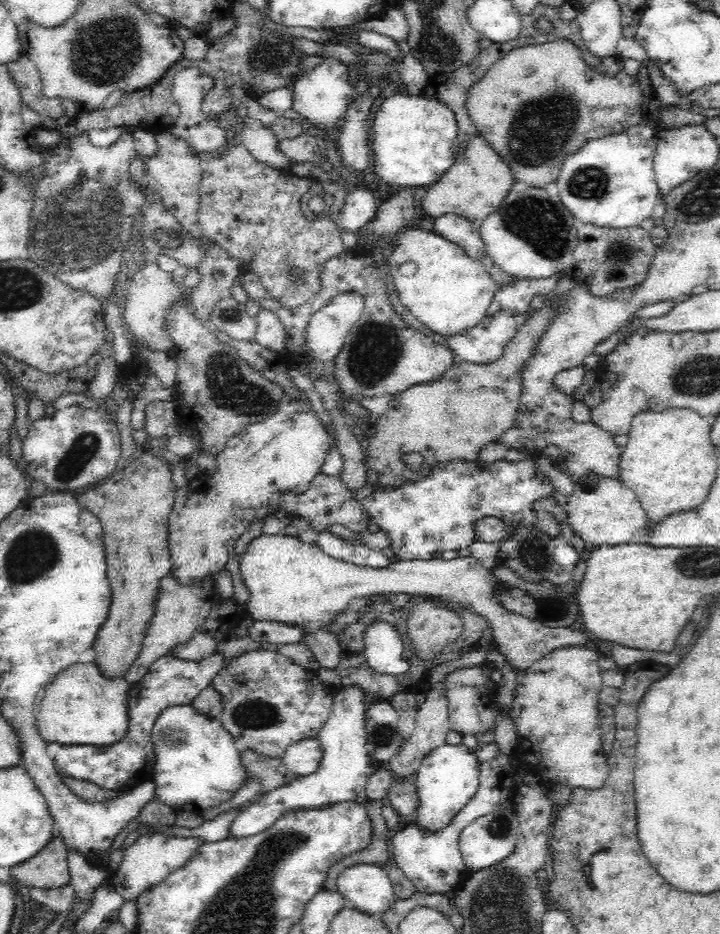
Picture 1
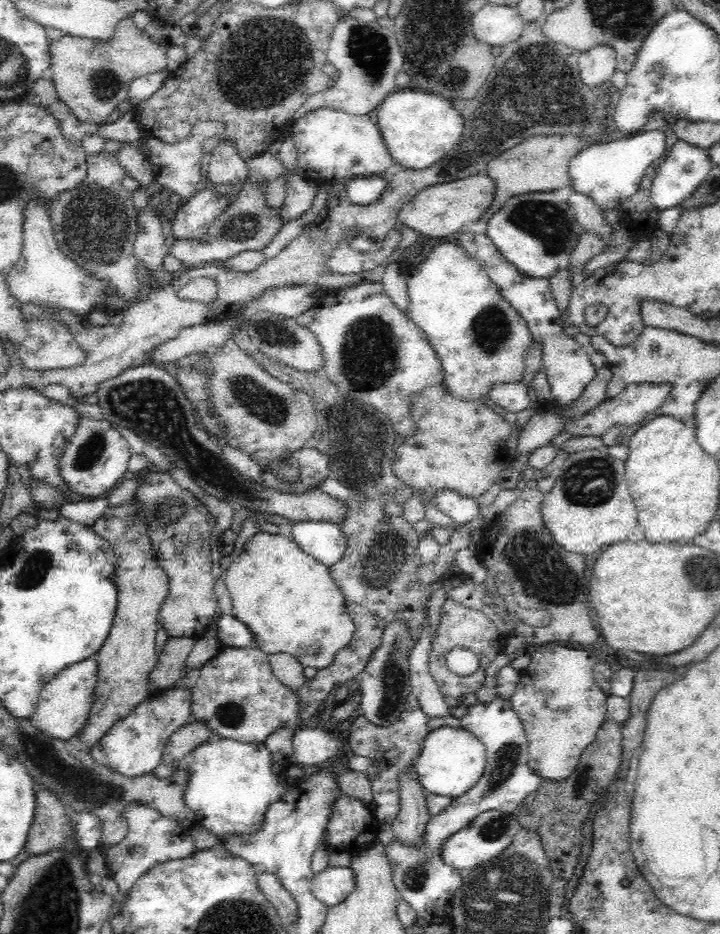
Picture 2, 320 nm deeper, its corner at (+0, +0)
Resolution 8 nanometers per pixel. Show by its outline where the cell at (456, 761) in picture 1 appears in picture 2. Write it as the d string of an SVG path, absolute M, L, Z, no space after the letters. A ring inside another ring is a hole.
M448 725L429 732L421 745L416 773L425 793L458 798L472 788L485 771L487 754L485 746L464 728Z

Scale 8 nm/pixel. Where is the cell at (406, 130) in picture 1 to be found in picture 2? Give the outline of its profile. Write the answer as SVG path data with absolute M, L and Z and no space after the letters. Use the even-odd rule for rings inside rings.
M414 90L393 91L379 106L378 129L382 133L389 155L396 161L399 169L403 167L418 171L430 168L445 158L464 134L464 118L453 107L453 101L442 95Z

